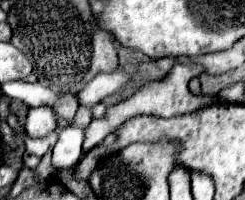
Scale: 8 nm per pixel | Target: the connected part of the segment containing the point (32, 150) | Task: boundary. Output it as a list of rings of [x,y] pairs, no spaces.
[[[57,131],[49,133],[47,137],[41,137],[41,139],[29,139],[29,137],[25,137],[25,153],[43,157],[47,151],[51,151],[55,147],[55,143],[57,143]]]

